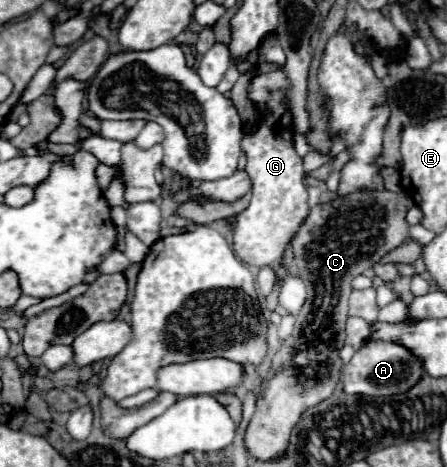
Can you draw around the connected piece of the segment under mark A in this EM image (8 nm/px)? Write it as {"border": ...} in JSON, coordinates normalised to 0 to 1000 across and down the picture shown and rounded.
{"border":[[[821,730],[790,769],[772,782],[772,807],[767,807],[767,833],[772,842],[799,842],[799,846],[834,846],[834,850],[866,850],[906,842],[906,833],[919,833],[946,803],[942,777],[897,739],[861,734],[861,730]]]}

